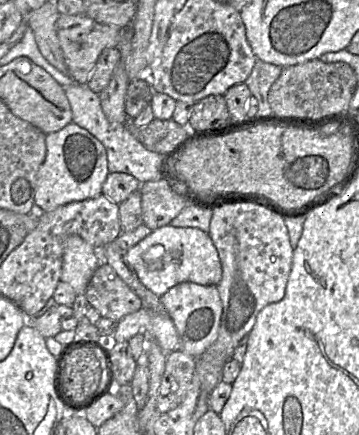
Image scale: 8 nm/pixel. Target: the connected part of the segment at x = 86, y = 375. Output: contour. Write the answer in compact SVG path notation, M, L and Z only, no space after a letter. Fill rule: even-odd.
M76 347L63 359L60 371L61 389L74 402L89 400L101 377L96 348Z

